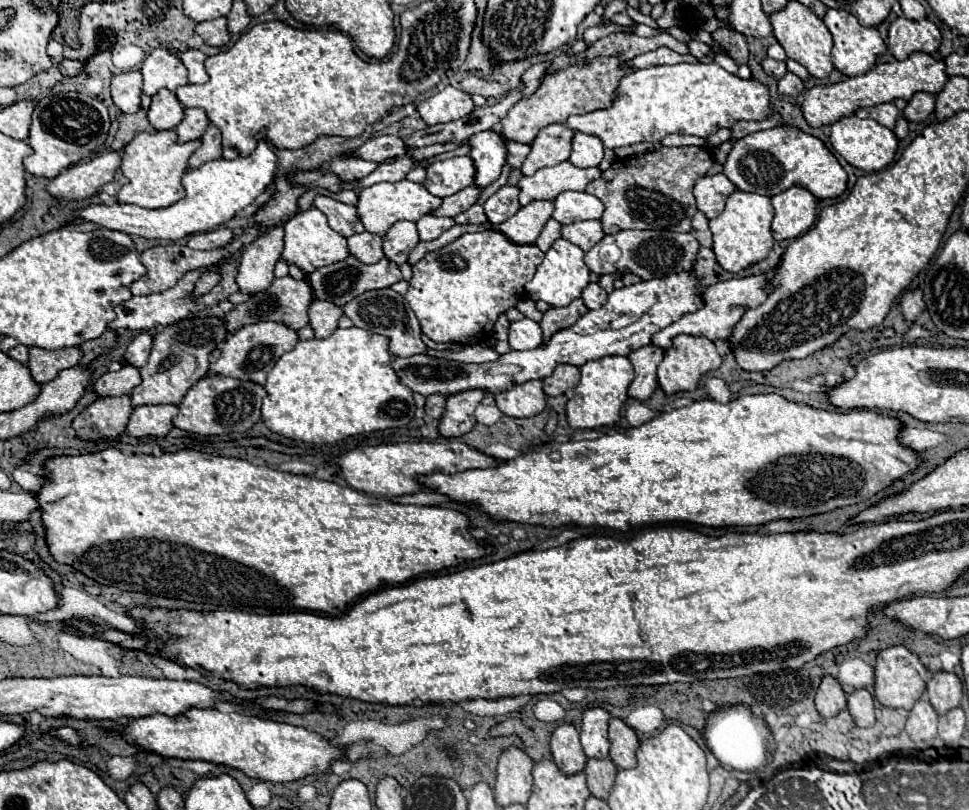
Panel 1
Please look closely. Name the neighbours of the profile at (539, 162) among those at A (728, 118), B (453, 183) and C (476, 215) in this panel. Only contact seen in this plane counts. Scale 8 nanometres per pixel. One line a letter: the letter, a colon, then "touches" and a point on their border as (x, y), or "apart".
A: touches (569, 128)
B: apart
C: apart

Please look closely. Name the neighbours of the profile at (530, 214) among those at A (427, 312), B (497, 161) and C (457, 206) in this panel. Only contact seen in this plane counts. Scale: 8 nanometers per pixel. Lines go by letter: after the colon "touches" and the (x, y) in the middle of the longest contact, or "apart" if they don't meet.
A: touches (513, 241)
B: apart
C: apart

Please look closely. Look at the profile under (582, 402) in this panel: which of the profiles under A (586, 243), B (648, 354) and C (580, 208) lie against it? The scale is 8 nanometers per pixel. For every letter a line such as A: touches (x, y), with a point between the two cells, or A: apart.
A: apart
B: touches (632, 379)
C: apart

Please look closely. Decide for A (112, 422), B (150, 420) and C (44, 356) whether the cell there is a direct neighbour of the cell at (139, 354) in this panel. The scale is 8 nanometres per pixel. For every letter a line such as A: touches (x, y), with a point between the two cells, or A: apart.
A: apart
B: apart
C: apart

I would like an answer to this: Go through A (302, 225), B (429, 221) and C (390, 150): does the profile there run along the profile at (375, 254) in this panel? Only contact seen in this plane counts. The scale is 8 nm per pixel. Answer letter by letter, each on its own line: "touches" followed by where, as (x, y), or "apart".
A: touches (347, 246)
B: apart
C: apart

